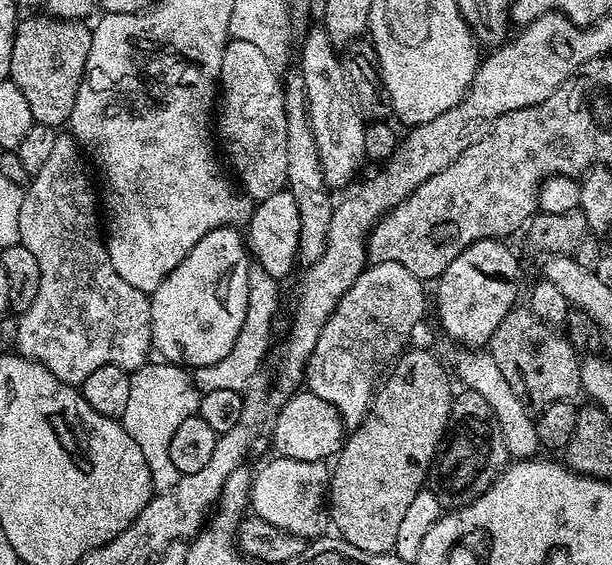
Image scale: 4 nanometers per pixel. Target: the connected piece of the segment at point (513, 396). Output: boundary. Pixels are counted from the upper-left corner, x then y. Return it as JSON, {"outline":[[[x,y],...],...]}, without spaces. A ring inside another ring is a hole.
{"outline":[[[459,350],[455,356],[453,376],[458,383],[459,380],[463,383],[460,385],[464,389],[481,394],[481,398],[485,398],[485,402],[489,402],[489,410],[493,410],[493,414],[501,426],[507,454],[512,461],[530,460],[538,453],[535,451],[540,451],[541,445],[537,438],[535,420],[527,413],[528,405],[521,399],[520,393],[513,386],[509,386],[509,382],[505,382],[505,374],[501,374],[497,362],[493,362],[490,351]]]}

